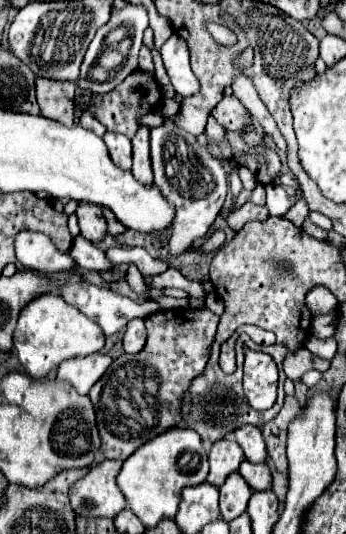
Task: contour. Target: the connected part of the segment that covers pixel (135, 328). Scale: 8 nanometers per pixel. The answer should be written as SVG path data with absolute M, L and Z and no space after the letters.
M132 319L124 333L124 351L126 353L140 353L146 343L146 327L144 319Z

